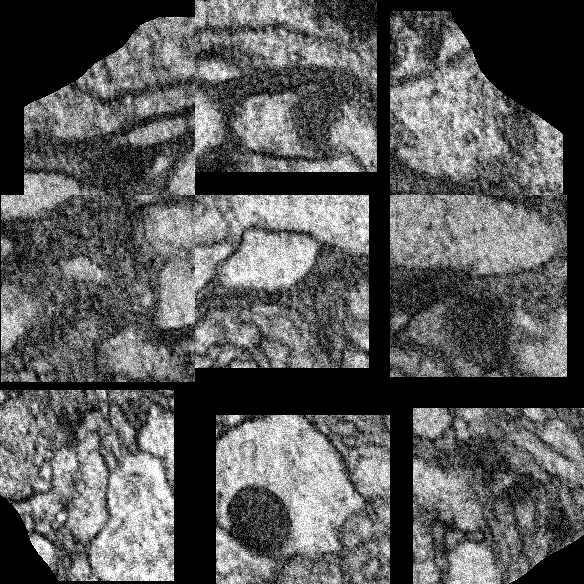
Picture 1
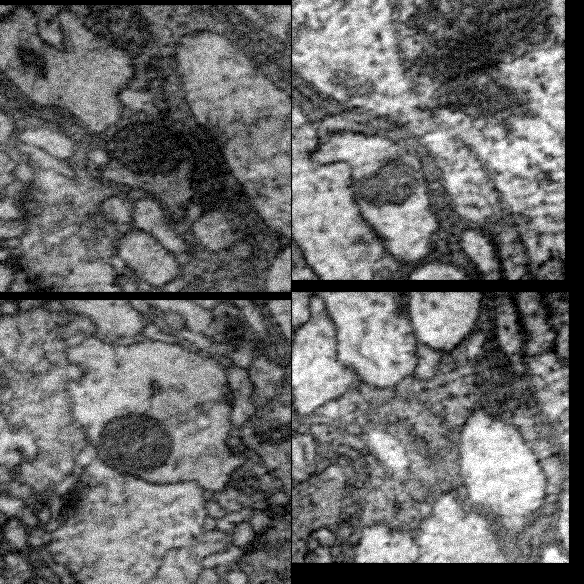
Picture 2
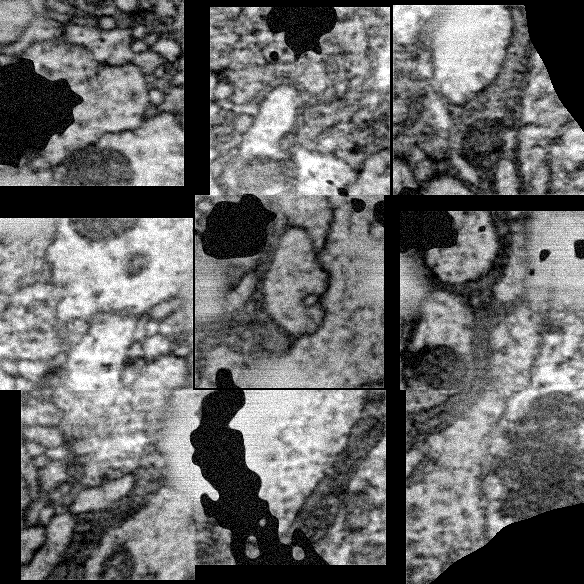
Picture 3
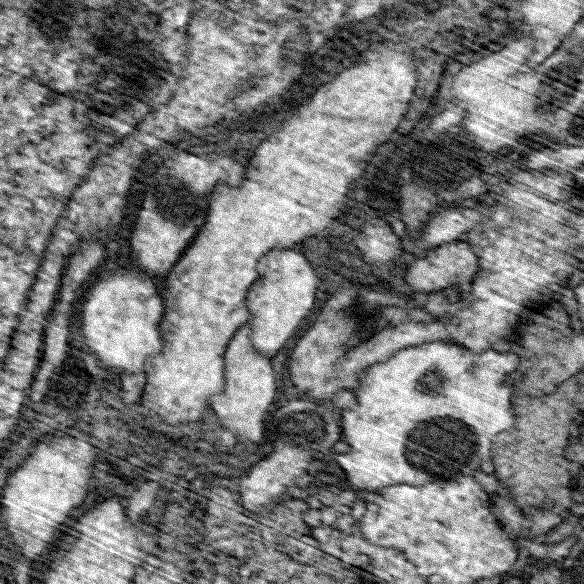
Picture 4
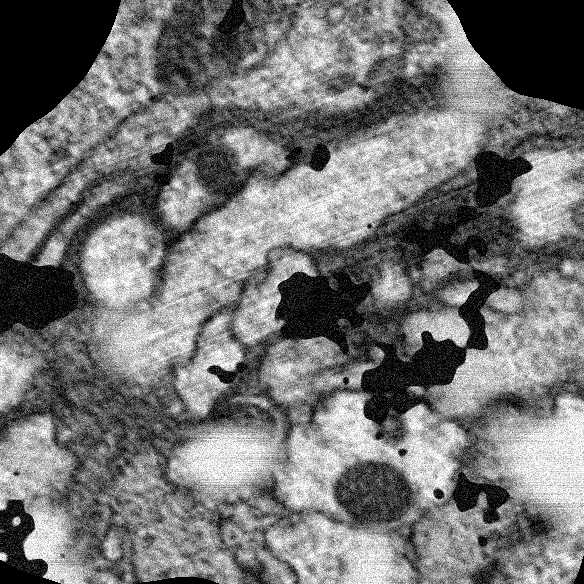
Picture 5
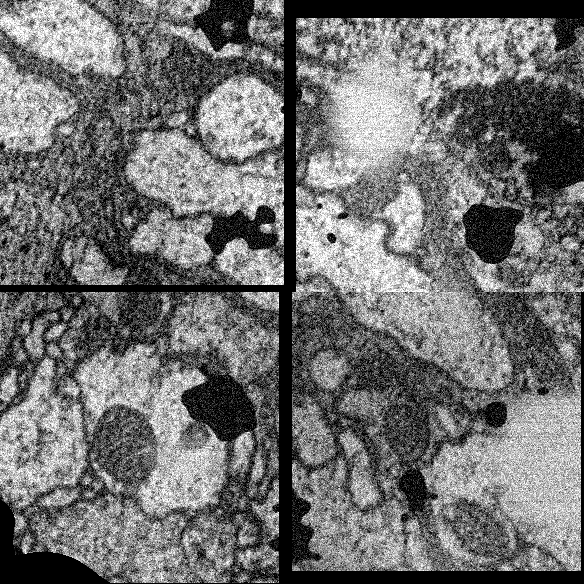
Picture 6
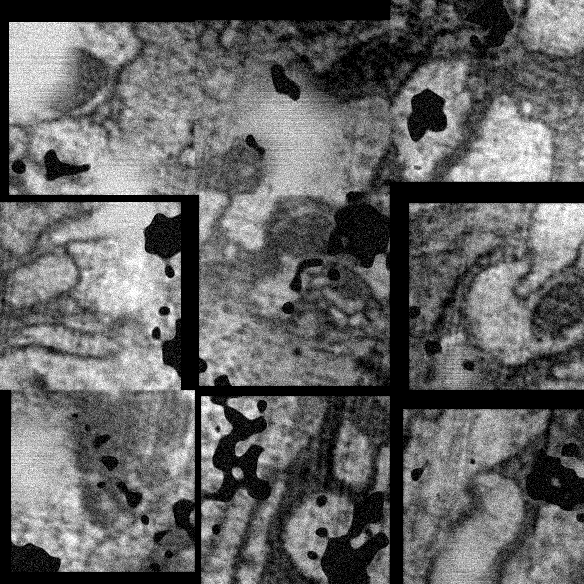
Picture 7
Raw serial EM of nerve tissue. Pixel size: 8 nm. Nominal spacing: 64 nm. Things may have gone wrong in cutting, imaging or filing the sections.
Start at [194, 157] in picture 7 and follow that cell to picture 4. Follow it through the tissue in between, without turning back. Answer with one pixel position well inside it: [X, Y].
[561, 533]

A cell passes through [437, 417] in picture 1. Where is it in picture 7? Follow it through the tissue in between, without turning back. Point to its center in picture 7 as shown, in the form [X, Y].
[51, 276]

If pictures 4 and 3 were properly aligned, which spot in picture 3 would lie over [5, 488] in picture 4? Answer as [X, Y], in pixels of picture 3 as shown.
[511, 25]

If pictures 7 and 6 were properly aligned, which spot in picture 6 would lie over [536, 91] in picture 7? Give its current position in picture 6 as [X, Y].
[82, 139]

